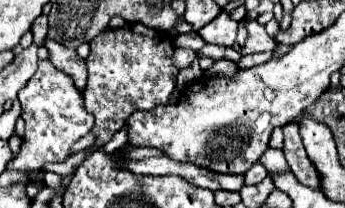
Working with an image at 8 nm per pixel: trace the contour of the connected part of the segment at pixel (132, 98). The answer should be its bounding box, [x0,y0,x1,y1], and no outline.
[83,23,179,153]

